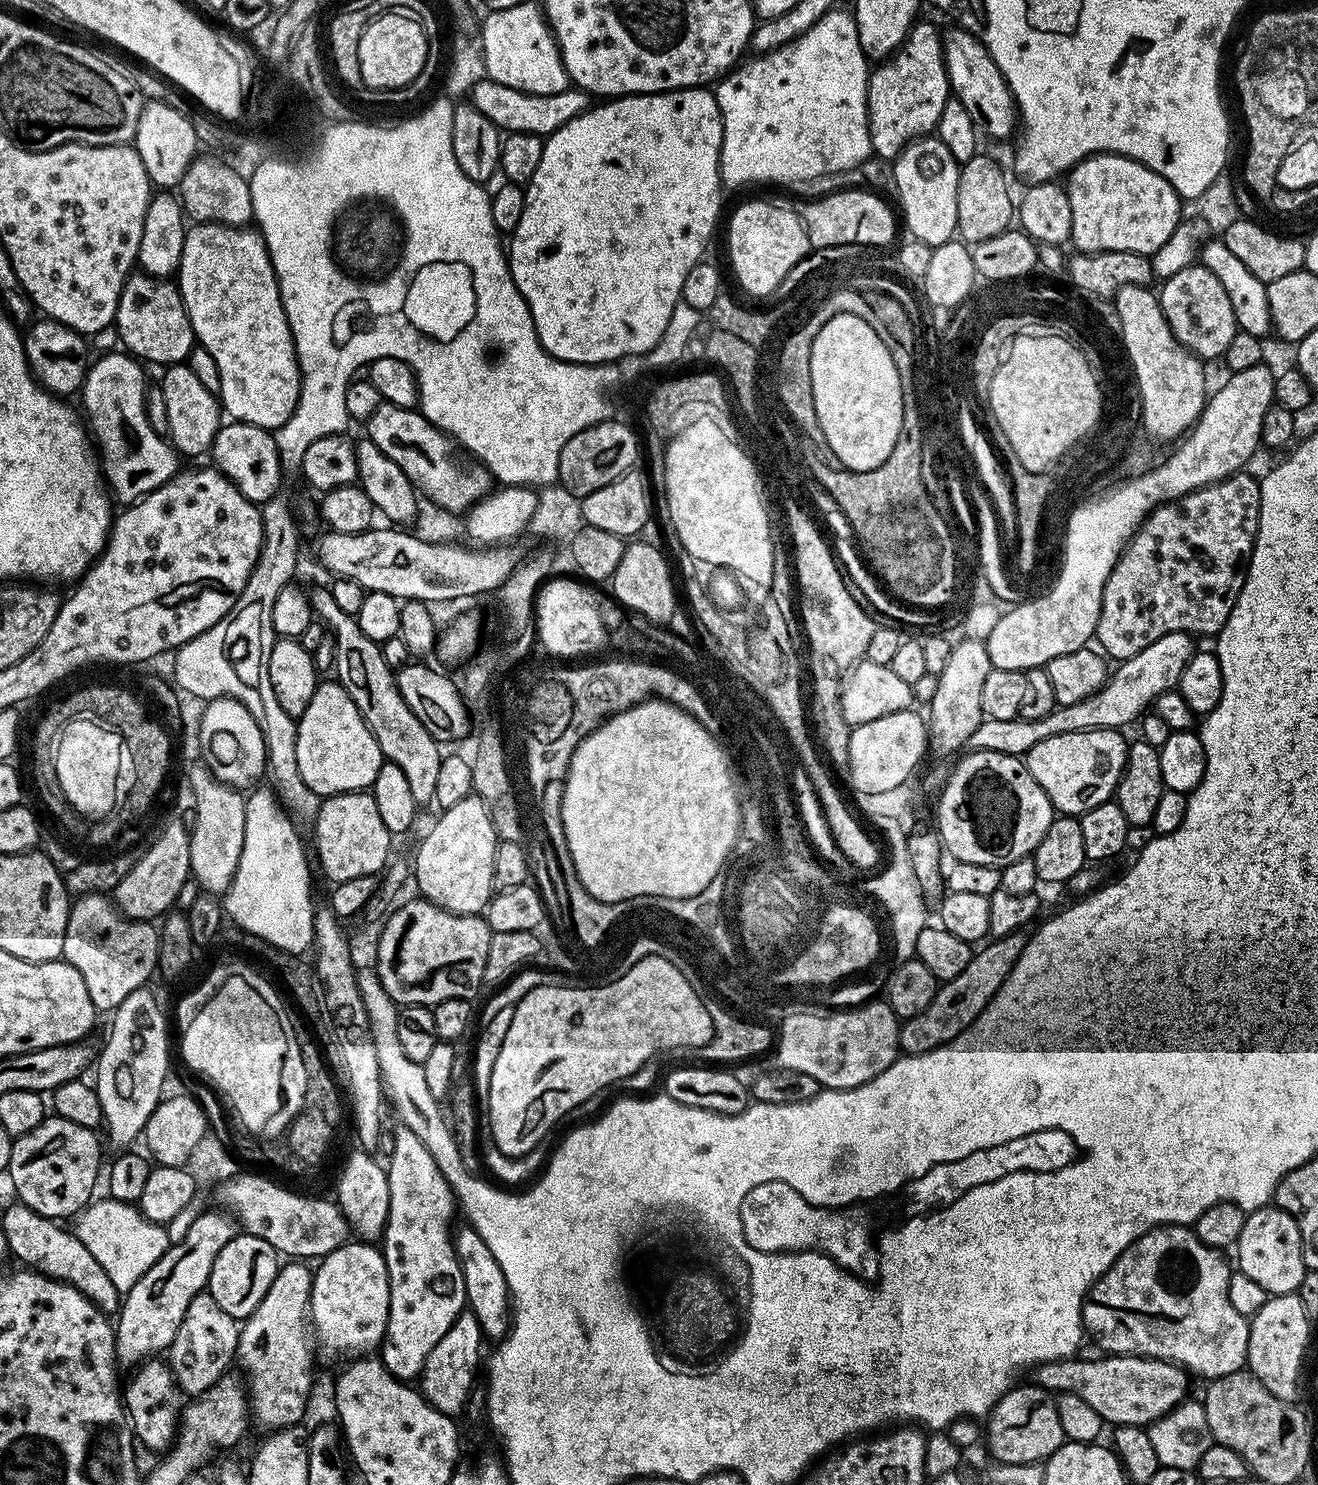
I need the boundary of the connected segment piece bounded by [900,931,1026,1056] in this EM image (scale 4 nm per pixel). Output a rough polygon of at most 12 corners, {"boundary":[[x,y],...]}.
{"boundary":[[989,939],[922,1014],[901,1023],[900,1052],[926,1054],[986,1010],[1025,943]]}

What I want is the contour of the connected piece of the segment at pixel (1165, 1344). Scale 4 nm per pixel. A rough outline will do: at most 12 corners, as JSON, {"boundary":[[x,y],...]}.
{"boundary":[[1186,1224],[1134,1241],[1084,1327],[1117,1356],[1241,1371],[1249,1321]]}

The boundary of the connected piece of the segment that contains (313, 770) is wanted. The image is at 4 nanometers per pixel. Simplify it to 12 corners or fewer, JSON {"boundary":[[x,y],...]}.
{"boundary":[[339,682],[296,720],[298,770],[323,798],[371,789],[386,761]]}

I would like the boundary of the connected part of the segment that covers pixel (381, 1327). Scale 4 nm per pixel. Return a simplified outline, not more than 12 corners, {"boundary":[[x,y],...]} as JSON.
{"boundary":[[349,1242],[312,1273],[314,1344],[328,1360],[381,1347],[384,1253]]}

